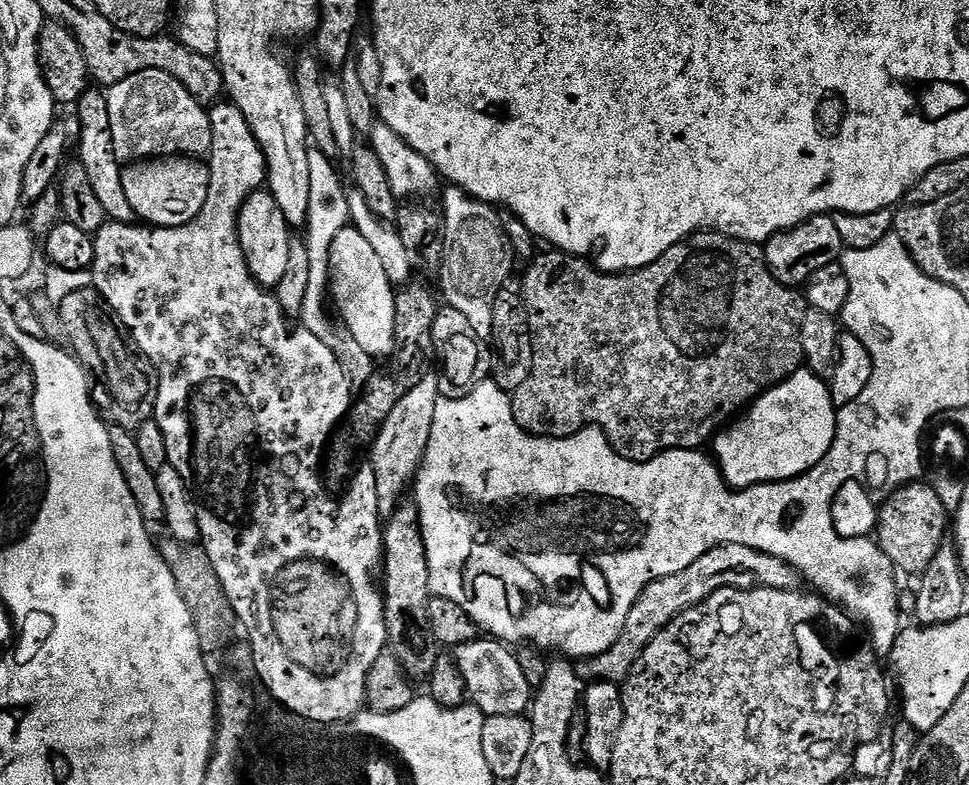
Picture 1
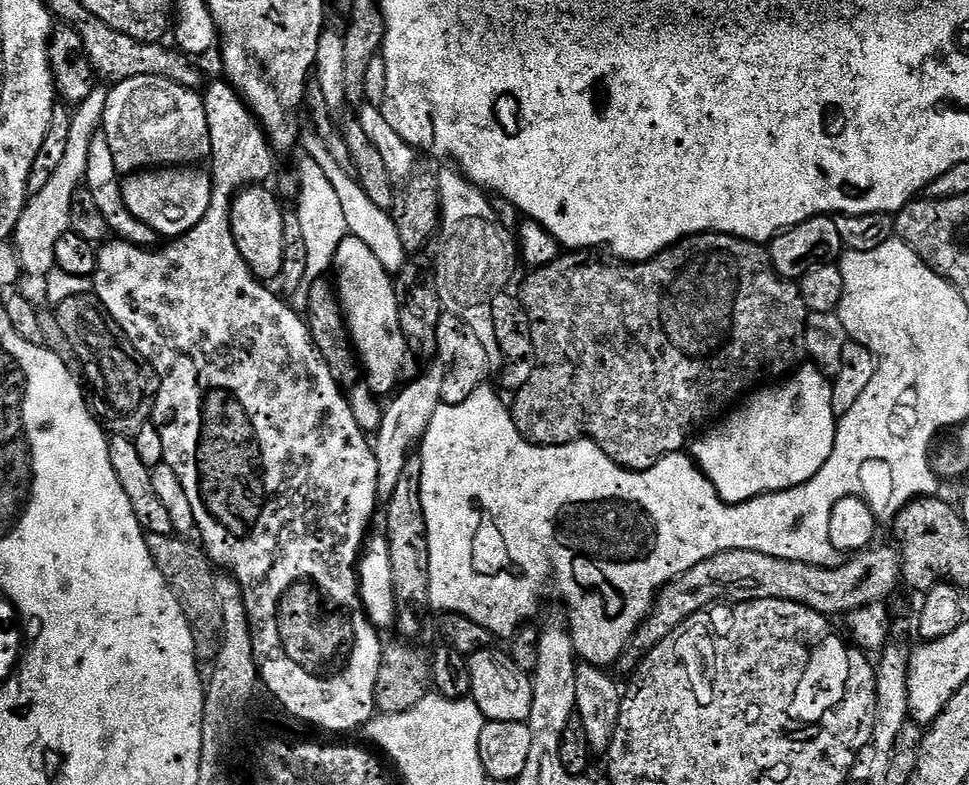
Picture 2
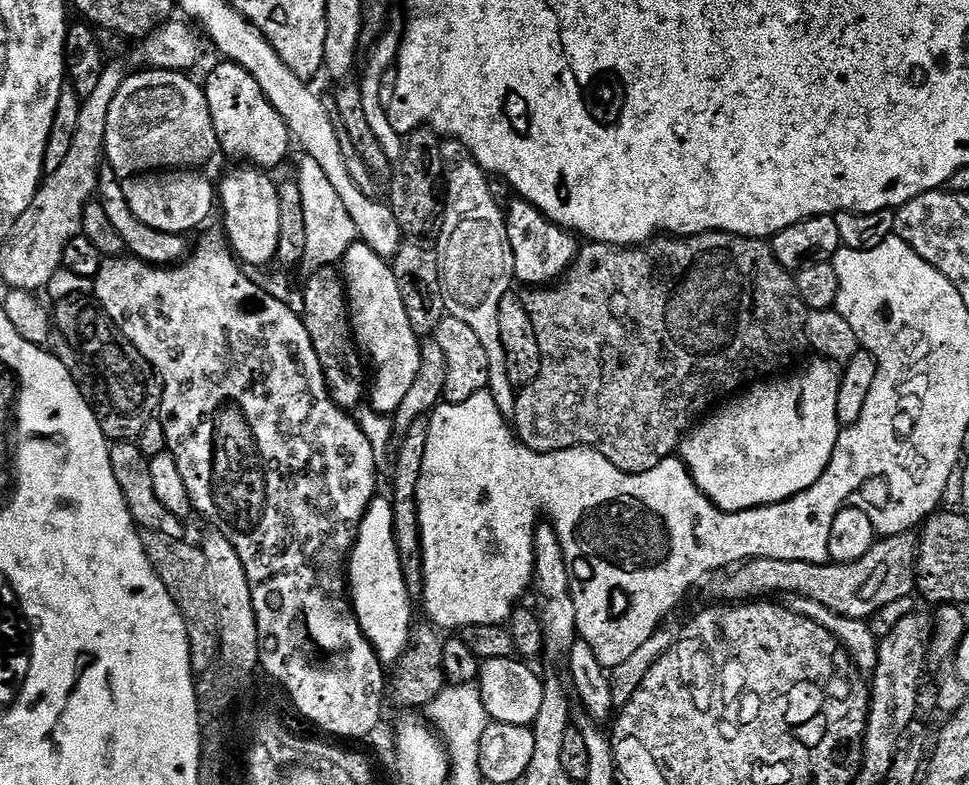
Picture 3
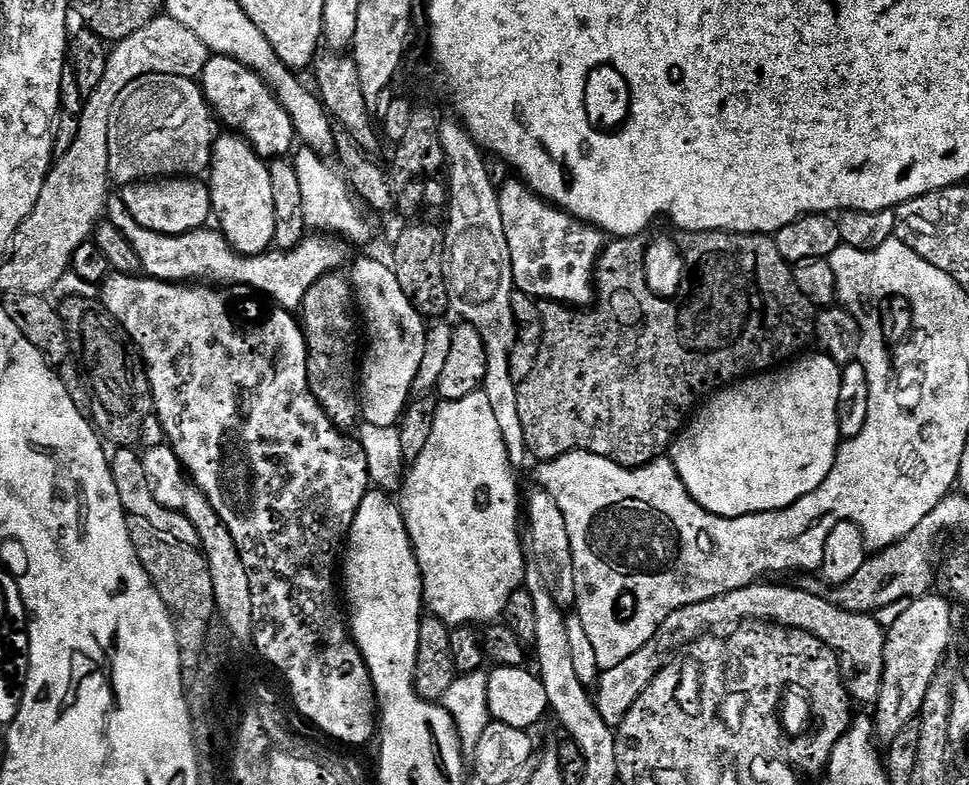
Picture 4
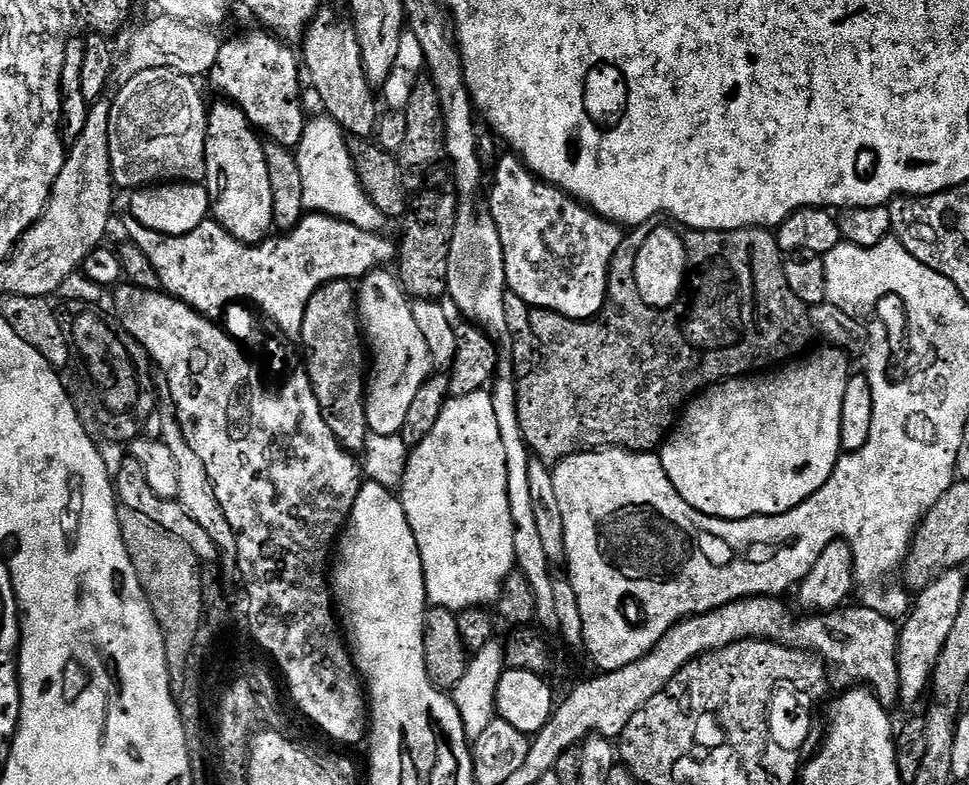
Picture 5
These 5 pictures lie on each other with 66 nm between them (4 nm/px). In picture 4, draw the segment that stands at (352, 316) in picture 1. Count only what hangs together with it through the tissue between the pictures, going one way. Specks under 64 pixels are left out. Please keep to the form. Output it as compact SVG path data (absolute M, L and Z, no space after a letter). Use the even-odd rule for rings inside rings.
M360 260L351 265L350 279L354 299L362 313L362 324L368 327L368 344L372 349L362 364L362 379L358 384L358 399L360 402L360 415L364 422L382 428L394 428L399 425L400 417L408 409L413 399L415 379L421 369L422 358L426 353L427 332L425 317L412 305L409 292L398 286L398 278L391 267L388 268L380 260Z

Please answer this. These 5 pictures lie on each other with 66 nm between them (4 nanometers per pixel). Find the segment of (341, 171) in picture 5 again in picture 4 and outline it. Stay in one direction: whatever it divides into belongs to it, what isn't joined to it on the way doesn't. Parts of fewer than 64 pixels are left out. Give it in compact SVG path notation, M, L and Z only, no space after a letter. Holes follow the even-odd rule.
M301 147L301 152L297 151L294 156L294 165L298 174L299 185L302 188L303 209L305 211L305 222L309 229L320 234L331 234L337 238L343 238L349 245L364 244L372 236L372 228L368 225L368 220L363 216L361 205L358 203L353 191L348 186L347 179L335 167L331 168L327 164L325 157L311 148Z

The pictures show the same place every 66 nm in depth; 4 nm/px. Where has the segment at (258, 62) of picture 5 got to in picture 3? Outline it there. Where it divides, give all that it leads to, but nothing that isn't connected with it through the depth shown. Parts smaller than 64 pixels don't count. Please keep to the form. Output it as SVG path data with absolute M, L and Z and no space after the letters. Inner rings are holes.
M220 62L202 80L202 87L221 153L261 170L273 170L287 158L292 144L294 148L294 137L288 133L286 122L278 110L268 101L266 94L262 94L256 79L241 64Z

